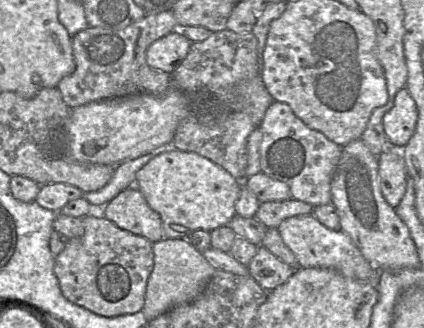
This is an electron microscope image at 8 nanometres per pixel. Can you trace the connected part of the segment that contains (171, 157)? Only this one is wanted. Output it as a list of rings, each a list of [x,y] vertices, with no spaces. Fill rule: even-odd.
[[[179,149],[163,152],[153,157],[137,173],[135,187],[143,194],[148,205],[157,212],[163,225],[163,238],[184,238],[196,230],[212,231],[229,225],[236,215],[235,203],[239,198],[243,180],[237,180],[229,172],[195,152]]]

